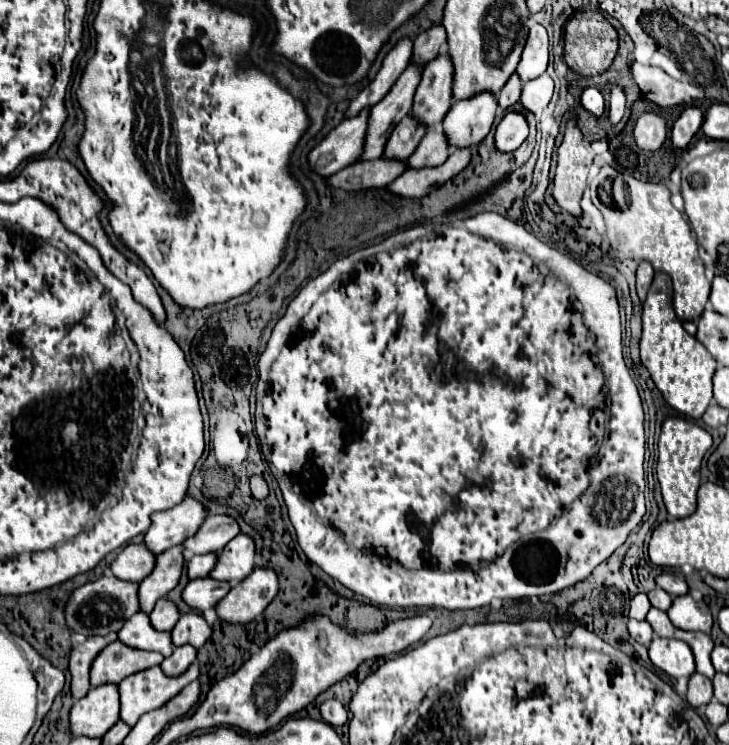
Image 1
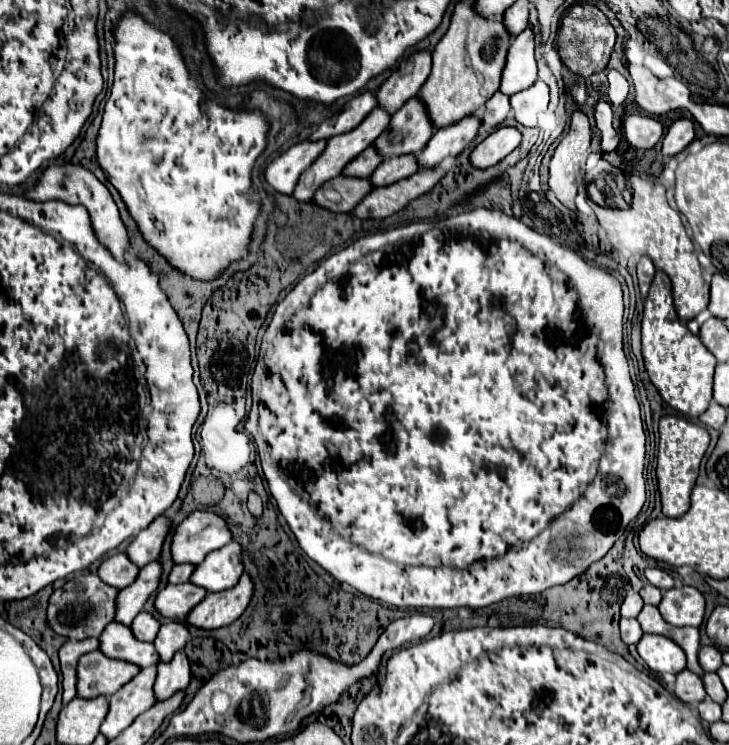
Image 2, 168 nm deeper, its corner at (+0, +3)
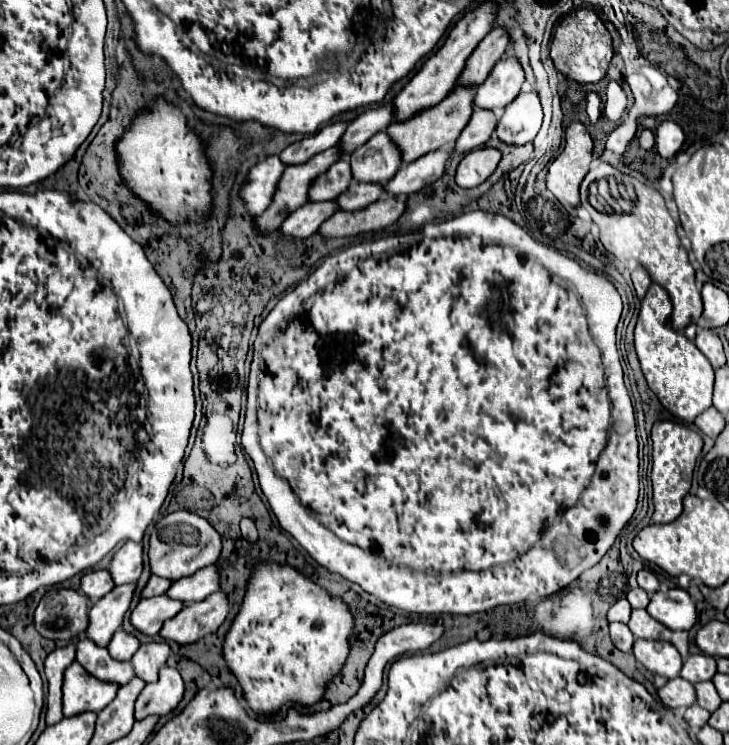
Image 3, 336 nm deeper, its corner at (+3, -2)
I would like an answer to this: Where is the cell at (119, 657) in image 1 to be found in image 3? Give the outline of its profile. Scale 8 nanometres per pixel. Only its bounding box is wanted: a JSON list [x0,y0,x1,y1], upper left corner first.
[64,661,118,717]

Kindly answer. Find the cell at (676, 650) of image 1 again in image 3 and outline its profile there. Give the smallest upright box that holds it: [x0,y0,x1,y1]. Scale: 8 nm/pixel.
[634,639,682,679]

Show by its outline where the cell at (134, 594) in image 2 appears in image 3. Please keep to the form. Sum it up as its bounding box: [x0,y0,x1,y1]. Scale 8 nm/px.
[86,583,136,647]

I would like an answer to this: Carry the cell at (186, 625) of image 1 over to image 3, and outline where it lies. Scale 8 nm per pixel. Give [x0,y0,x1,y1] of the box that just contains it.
[132,641,170,683]

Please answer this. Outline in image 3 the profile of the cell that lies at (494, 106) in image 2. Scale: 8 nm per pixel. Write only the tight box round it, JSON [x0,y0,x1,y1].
[454,109,498,153]

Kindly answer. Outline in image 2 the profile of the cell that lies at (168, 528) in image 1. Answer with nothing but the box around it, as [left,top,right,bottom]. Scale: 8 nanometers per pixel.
[125,516,169,568]

